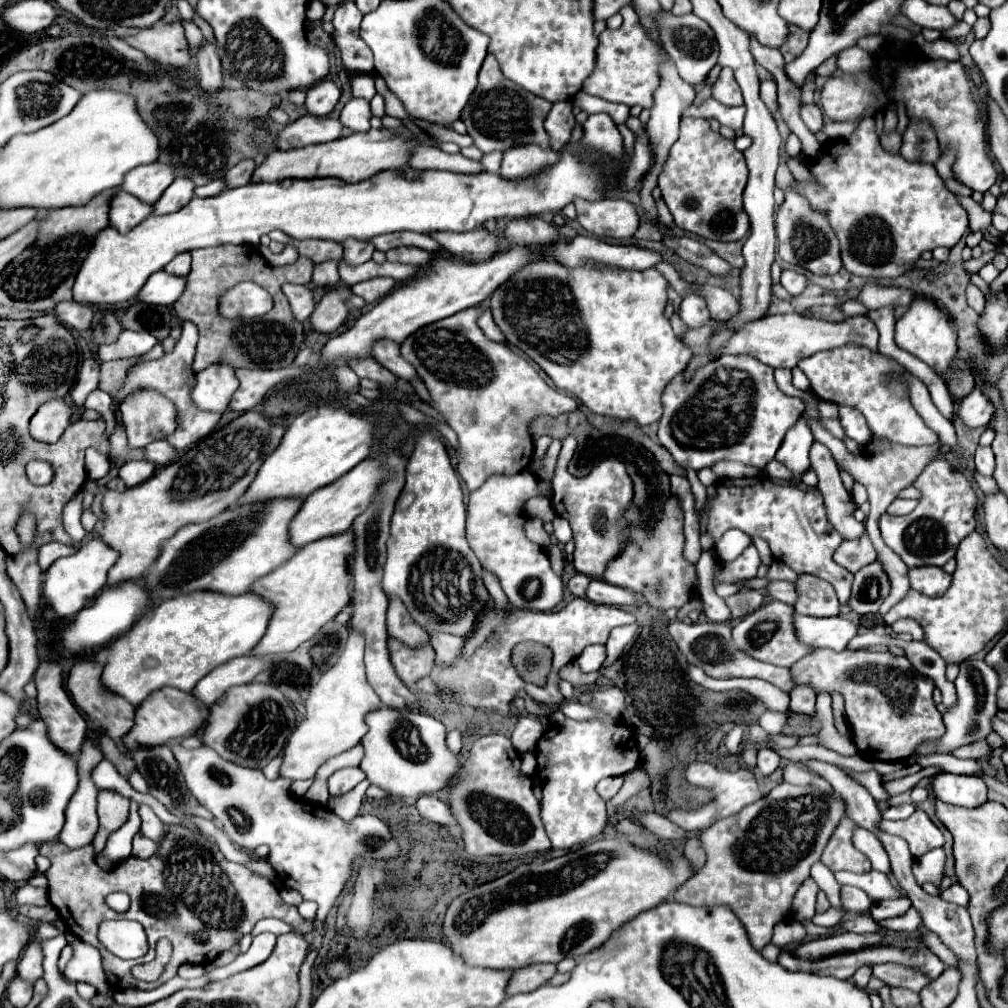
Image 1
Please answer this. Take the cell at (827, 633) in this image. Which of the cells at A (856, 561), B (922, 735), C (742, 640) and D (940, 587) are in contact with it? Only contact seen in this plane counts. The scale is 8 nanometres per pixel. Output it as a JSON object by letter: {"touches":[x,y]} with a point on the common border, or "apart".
{"A":"apart","B":{"touches":[829,648]},"C":{"touches":[794,632]},"D":"apart"}

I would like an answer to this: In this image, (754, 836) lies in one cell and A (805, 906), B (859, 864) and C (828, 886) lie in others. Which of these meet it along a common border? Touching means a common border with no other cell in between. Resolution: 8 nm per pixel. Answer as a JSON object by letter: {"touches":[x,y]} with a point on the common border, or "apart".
{"A":{"touches":[795,894]},"B":{"touches":[828,839]},"C":{"touches":[811,866]}}

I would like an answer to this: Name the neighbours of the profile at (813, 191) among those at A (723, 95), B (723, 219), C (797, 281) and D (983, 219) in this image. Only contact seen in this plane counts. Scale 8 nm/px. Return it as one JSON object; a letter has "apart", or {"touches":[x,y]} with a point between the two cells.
{"A":"apart","B":"apart","C":"apart","D":{"touches":[964,209]}}

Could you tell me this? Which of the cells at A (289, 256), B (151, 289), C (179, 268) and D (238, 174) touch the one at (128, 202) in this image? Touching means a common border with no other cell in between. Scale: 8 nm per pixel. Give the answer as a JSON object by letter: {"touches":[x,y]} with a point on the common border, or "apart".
{"A":"apart","B":"apart","C":"apart","D":"apart"}

